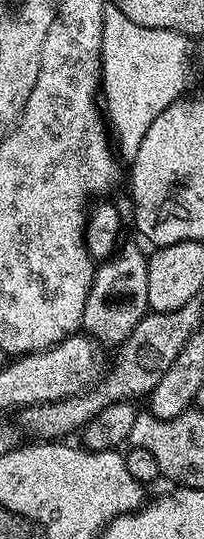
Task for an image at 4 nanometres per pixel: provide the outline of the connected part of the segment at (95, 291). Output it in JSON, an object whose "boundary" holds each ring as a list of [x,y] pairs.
{"boundary":[[[126,245],[96,268],[89,299],[85,299],[82,328],[107,347],[122,345],[133,331],[133,327],[137,327],[139,320],[149,312],[148,254],[142,253],[135,245]]]}

